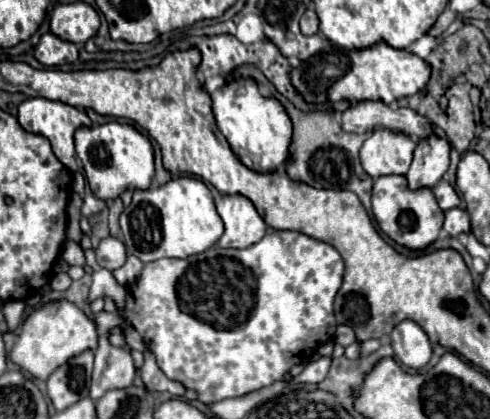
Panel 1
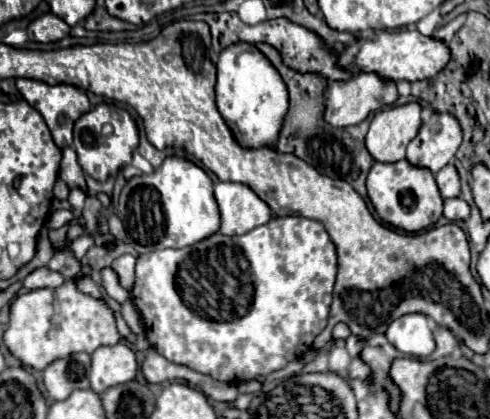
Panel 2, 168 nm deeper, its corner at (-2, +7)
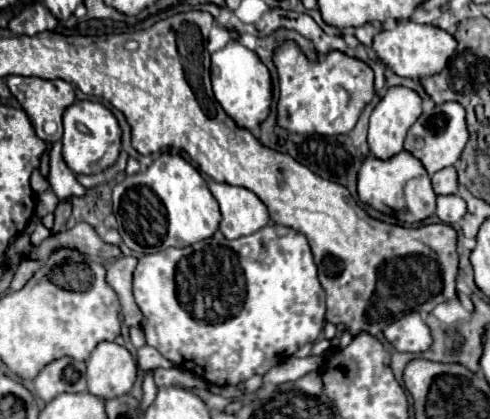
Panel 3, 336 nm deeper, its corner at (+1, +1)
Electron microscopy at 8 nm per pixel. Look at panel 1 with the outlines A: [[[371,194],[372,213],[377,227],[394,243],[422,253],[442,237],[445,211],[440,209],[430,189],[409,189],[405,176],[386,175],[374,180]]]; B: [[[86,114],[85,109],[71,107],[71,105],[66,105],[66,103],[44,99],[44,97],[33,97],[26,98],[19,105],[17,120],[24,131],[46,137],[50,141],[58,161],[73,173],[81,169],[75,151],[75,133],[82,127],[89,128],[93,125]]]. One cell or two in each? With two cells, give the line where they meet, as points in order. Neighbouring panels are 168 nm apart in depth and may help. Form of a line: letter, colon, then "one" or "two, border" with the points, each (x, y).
A: one
B: one

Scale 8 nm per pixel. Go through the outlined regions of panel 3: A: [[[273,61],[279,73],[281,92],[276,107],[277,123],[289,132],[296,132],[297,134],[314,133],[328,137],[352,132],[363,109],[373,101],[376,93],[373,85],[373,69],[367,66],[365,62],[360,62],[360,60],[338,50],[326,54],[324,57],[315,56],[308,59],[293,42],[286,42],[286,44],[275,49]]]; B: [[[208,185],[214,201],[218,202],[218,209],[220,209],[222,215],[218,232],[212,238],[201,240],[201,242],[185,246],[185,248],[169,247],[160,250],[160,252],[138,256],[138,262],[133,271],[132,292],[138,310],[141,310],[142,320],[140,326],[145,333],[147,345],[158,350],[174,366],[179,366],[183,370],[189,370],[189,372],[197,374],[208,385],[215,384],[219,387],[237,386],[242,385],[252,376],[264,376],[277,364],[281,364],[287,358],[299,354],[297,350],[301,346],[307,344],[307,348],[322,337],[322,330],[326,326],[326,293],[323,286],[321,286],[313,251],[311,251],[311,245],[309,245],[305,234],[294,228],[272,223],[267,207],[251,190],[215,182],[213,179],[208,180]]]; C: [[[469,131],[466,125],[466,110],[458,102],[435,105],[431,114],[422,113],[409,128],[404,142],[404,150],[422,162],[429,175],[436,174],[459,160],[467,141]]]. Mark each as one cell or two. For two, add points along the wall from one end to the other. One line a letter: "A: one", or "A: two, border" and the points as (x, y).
A: one
B: two, border (270, 222), (247, 235), (241, 235), (234, 239), (223, 236), (219, 230)
C: one

